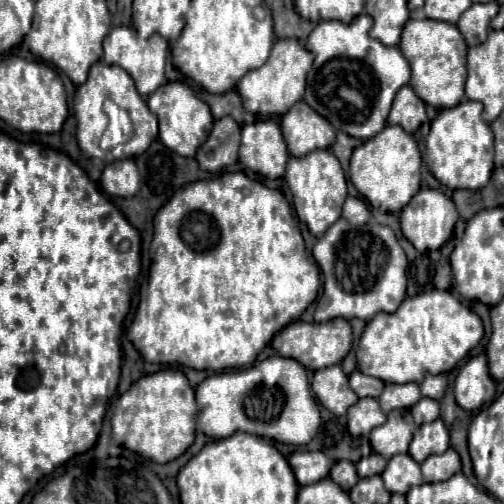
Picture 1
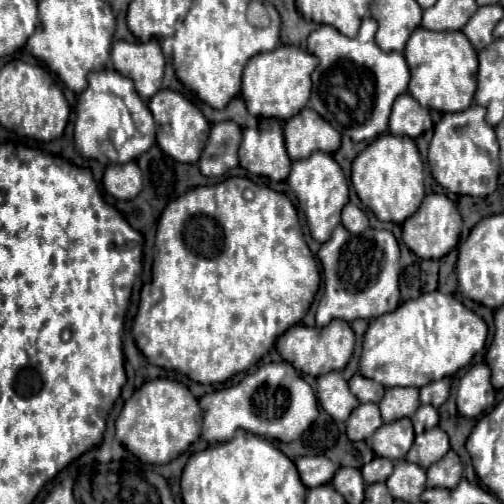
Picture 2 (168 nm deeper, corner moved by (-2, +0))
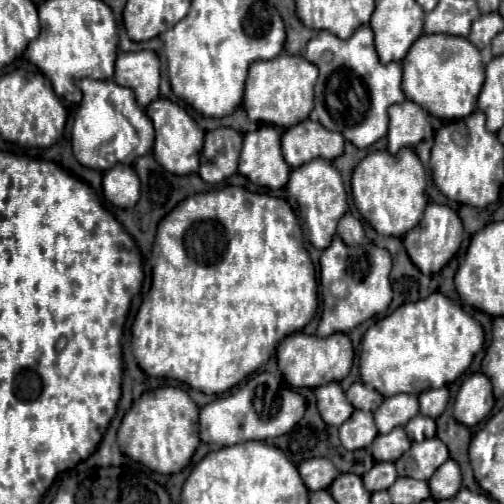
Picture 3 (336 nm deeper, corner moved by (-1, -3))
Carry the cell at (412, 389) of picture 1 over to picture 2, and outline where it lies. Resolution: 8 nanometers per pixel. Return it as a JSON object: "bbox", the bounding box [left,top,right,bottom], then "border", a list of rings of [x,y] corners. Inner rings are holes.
{"bbox":[379,386,419,422],"border":[[[413,386],[387,388],[379,408],[381,408],[383,422],[399,420],[401,416],[413,416],[413,412],[419,408],[419,390]]]}

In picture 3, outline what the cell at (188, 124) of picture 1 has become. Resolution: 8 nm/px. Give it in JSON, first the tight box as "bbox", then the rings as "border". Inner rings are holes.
{"bbox":[146,99,204,175],"border":[[[156,99],[146,107],[146,115],[154,123],[156,129],[156,141],[154,141],[154,157],[156,161],[174,175],[190,175],[198,171],[198,159],[204,145],[204,131],[198,127],[198,123],[176,103],[168,99]]]}

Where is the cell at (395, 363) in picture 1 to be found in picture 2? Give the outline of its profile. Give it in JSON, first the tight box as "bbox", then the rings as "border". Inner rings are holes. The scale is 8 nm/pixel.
{"bbox":[359,290,487,388],"border":[[[439,290],[423,294],[415,300],[403,302],[389,316],[379,316],[369,322],[369,330],[365,332],[363,352],[359,370],[363,376],[385,384],[385,388],[393,386],[415,386],[421,388],[433,380],[441,380],[445,376],[453,376],[459,368],[467,366],[471,358],[485,346],[487,340],[487,324],[473,310],[465,308],[453,294],[441,294]]]}

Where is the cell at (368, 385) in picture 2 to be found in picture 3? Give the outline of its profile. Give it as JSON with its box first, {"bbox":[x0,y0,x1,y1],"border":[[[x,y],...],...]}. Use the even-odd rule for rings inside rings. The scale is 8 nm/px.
{"bbox":[346,383,382,411],"border":[[[354,383],[348,391],[346,391],[346,395],[348,395],[348,401],[352,403],[352,407],[354,409],[360,409],[360,411],[376,411],[376,407],[380,407],[380,403],[382,403],[382,395],[376,391],[376,389],[372,389],[372,387],[366,387],[364,383]]]}

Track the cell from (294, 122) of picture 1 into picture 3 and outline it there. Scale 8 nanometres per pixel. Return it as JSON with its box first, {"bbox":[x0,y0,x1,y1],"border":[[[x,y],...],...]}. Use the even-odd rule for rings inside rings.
{"bbox":[282,119,344,169],"border":[[[306,119],[284,131],[282,153],[292,169],[318,157],[334,161],[344,153],[344,137],[336,131],[328,131],[318,121]]]}

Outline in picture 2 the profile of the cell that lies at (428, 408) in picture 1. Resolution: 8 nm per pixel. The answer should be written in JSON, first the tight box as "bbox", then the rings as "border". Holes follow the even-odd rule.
{"bbox":[411,404,437,432],"border":[[[421,404],[417,408],[417,412],[411,416],[413,420],[413,426],[415,426],[415,432],[423,432],[425,428],[433,428],[437,426],[437,410],[431,406],[431,404]]]}

